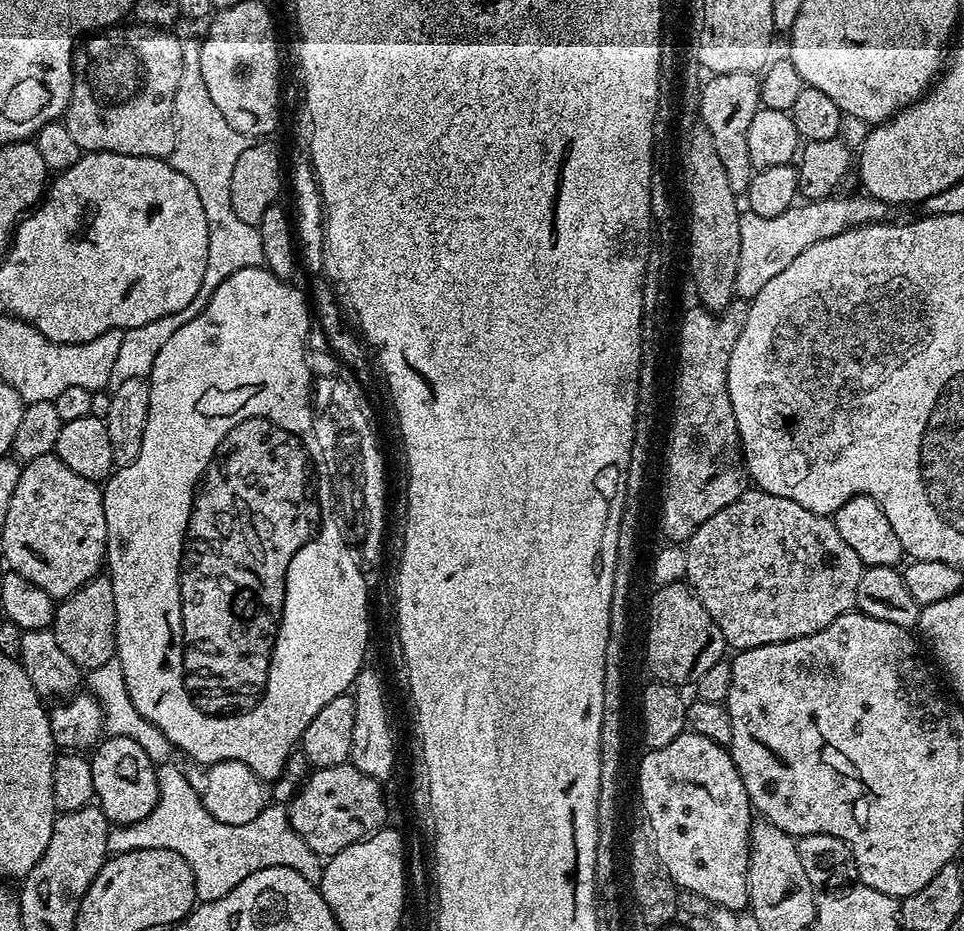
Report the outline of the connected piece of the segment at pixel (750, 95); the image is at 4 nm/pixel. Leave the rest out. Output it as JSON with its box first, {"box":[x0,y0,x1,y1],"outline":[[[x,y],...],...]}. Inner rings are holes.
{"box":[698,74,762,194],"outline":[[[712,74],[703,81],[698,92],[701,102],[698,105],[699,123],[710,130],[718,158],[722,161],[722,170],[730,178],[730,186],[737,194],[747,193],[752,181],[753,167],[750,162],[750,149],[746,143],[746,134],[750,131],[750,122],[762,106],[760,102],[760,76],[750,74]]]}

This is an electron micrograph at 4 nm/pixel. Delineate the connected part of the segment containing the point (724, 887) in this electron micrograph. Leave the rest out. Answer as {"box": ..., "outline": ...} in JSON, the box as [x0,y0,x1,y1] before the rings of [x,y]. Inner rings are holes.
{"box":[638,730,754,912],"outline":[[[686,730],[678,738],[674,738],[674,742],[670,742],[670,746],[662,746],[661,748],[653,748],[645,751],[639,757],[638,767],[638,787],[640,790],[641,802],[644,806],[644,814],[649,820],[652,827],[652,840],[654,841],[655,850],[658,858],[661,860],[662,866],[668,871],[672,883],[677,889],[685,888],[692,890],[697,894],[709,900],[712,906],[721,904],[730,910],[740,912],[748,908],[748,855],[750,854],[750,830],[752,829],[752,821],[754,819],[754,809],[752,801],[746,794],[746,786],[742,782],[742,778],[738,774],[738,770],[732,761],[732,753],[727,747],[718,742],[714,742],[710,738],[706,738],[697,732]]]}

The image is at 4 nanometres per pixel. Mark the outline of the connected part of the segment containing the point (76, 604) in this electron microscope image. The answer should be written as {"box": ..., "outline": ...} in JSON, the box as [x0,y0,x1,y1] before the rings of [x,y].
{"box":[51,575,116,670],"outline":[[[107,575],[95,576],[77,592],[63,597],[56,605],[51,629],[58,647],[82,670],[102,666],[116,655],[116,607],[111,579]]]}

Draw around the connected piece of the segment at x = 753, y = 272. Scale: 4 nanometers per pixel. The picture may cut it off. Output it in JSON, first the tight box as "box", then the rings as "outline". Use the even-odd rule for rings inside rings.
{"box":[735,193,911,300],"outline":[[[867,193],[838,198],[831,196],[822,200],[792,205],[775,218],[763,218],[750,211],[743,211],[739,220],[739,264],[735,275],[736,296],[742,300],[756,297],[766,283],[782,273],[802,251],[816,242],[836,237],[846,229],[864,224],[890,224],[911,217],[911,209],[903,204],[890,204],[874,199]]]}

